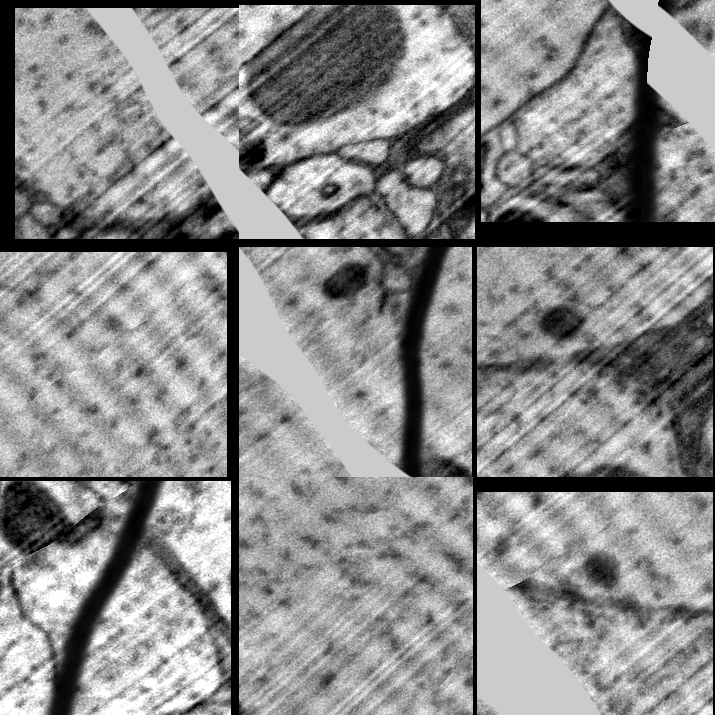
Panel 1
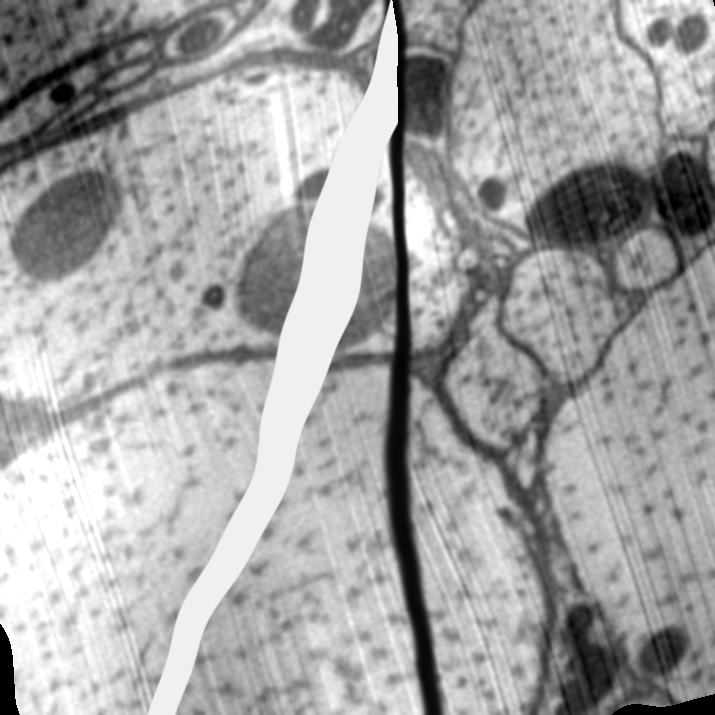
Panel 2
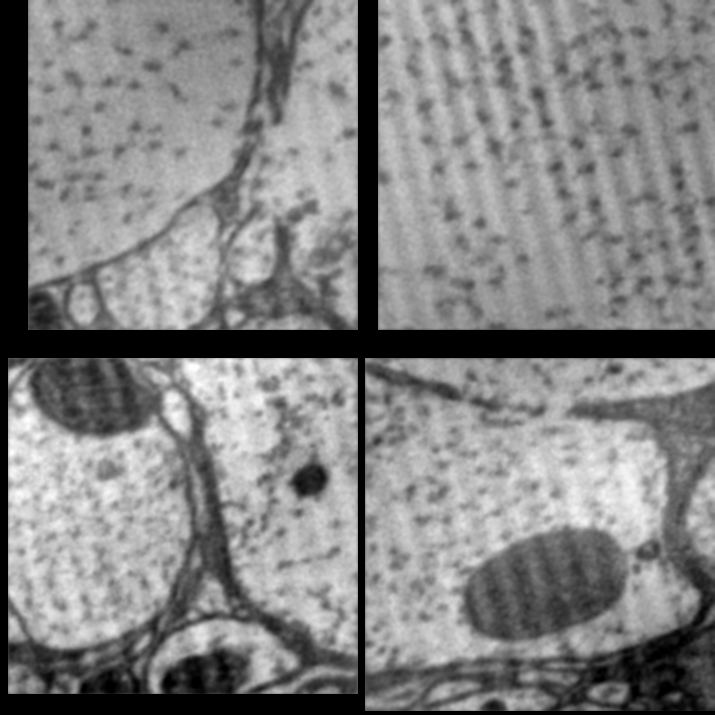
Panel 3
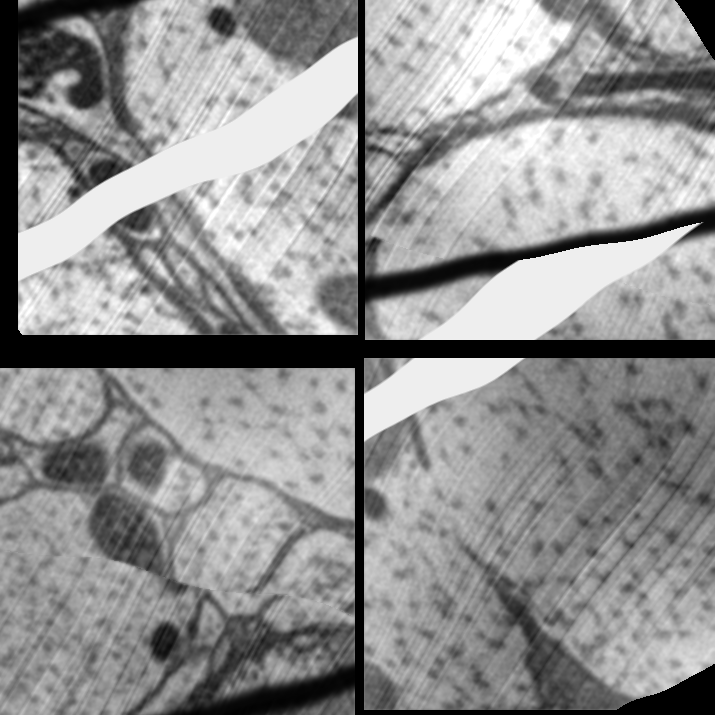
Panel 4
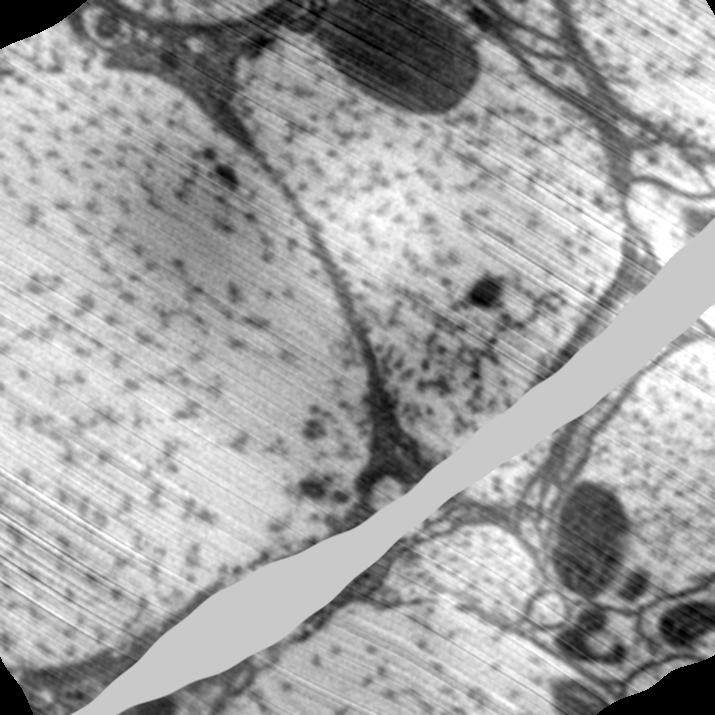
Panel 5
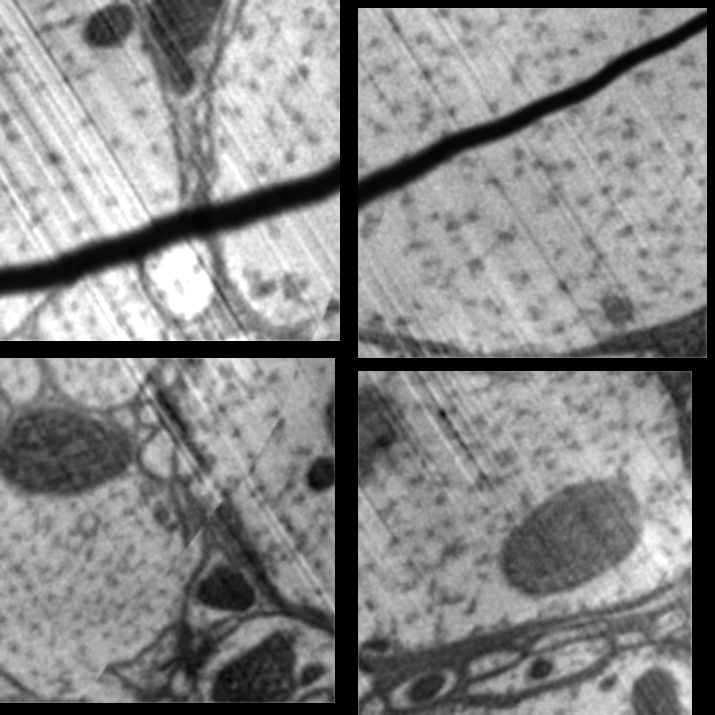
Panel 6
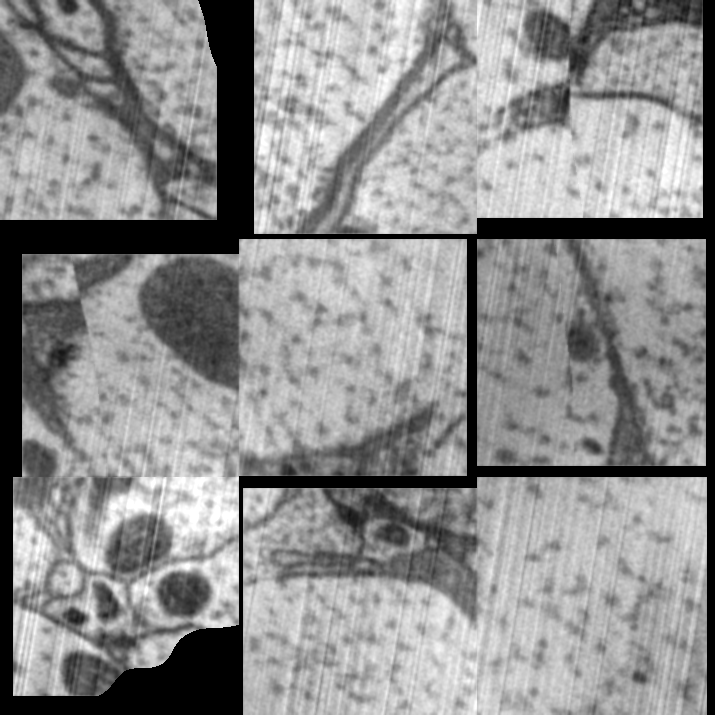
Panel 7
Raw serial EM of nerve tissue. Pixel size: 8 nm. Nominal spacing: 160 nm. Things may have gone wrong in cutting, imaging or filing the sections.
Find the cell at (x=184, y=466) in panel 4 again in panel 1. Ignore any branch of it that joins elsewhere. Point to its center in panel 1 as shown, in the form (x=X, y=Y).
(x=515, y=170)

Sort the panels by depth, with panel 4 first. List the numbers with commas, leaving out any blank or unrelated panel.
4, 2, 6, 3, 5, 7, 1

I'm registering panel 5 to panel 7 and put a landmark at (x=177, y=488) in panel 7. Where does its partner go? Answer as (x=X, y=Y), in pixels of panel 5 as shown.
(x=666, y=520)

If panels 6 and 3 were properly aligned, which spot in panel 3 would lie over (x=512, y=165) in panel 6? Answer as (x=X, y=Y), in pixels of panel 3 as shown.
(x=566, y=201)

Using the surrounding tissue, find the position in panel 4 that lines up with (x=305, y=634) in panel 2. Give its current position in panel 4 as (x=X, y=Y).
(x=678, y=386)

